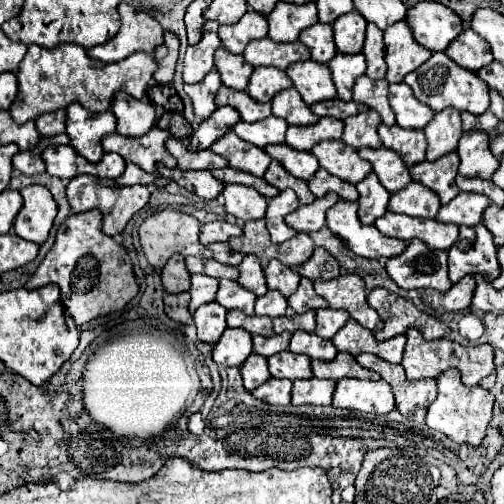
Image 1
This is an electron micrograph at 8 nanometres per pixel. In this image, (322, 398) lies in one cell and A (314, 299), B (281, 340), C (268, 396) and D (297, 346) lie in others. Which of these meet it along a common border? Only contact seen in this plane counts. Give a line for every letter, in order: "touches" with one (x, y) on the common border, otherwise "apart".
A: apart
B: apart
C: touches (291, 392)
D: apart

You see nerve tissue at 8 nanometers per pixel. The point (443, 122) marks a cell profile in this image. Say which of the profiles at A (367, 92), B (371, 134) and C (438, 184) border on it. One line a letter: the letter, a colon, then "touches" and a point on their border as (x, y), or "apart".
A: apart
B: apart
C: touches (440, 157)

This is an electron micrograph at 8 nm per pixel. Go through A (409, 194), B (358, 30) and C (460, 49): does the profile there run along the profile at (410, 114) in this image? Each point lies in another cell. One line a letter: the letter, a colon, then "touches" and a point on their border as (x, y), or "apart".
A: apart
B: apart
C: apart

